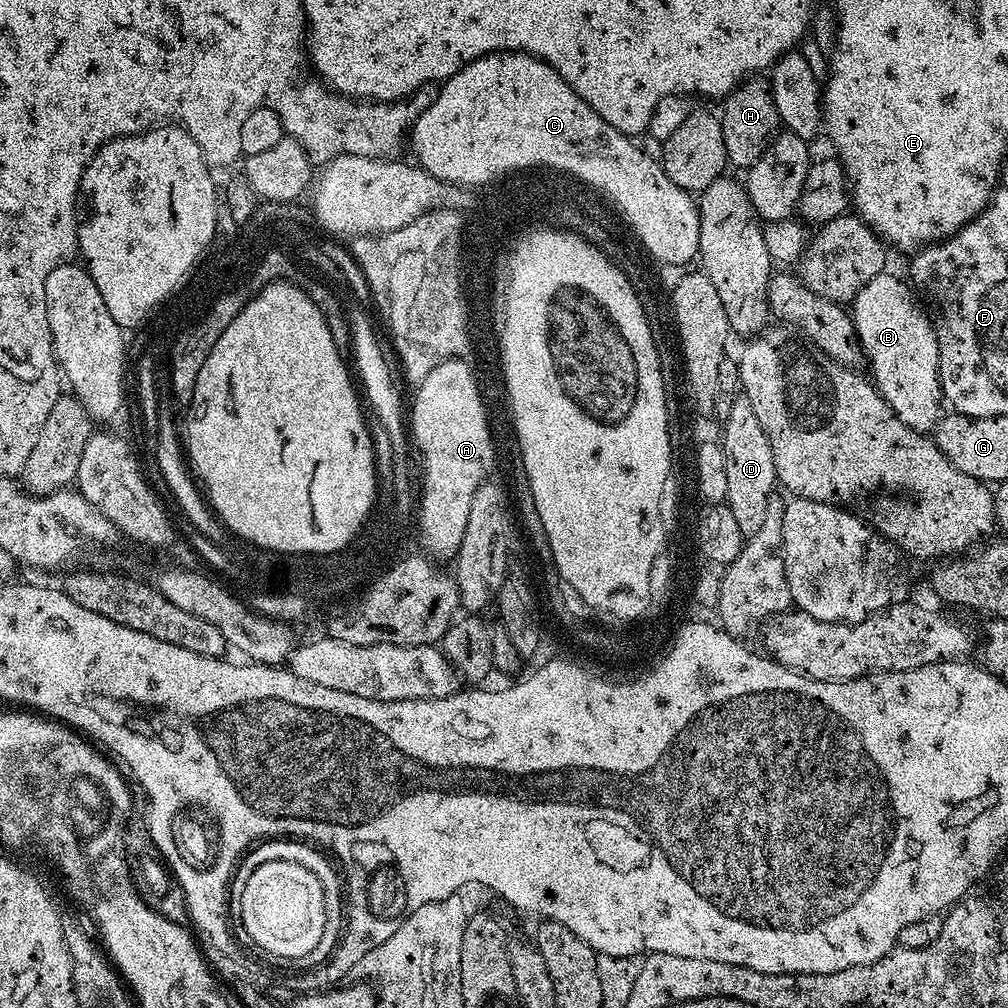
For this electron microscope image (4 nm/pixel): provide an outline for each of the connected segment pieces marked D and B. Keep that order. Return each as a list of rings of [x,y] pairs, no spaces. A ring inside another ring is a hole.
[[[738,398],[734,402],[730,416],[722,421],[722,428],[724,428],[722,443],[726,454],[724,500],[730,514],[734,514],[734,522],[738,522],[738,530],[747,538],[753,536],[762,526],[762,521],[766,519],[766,506],[778,488],[774,454],[770,450],[766,430],[762,430],[748,400]]]
[[[885,270],[879,276],[870,278],[870,282],[866,282],[866,286],[862,286],[862,290],[858,290],[858,294],[850,301],[850,315],[852,324],[856,327],[856,338],[860,342],[860,351],[863,359],[868,360],[868,364],[872,367],[870,379],[876,385],[876,391],[884,397],[887,404],[892,407],[894,414],[898,414],[898,418],[902,418],[902,422],[906,426],[910,426],[913,432],[922,432],[925,434],[931,433],[935,429],[938,421],[941,419],[942,411],[940,412],[940,404],[942,405],[942,393],[940,390],[940,363],[938,362],[938,338],[936,330],[932,326],[931,315],[922,307],[921,301],[914,295],[913,289],[907,283],[904,284],[896,276],[891,276],[891,271]]]

